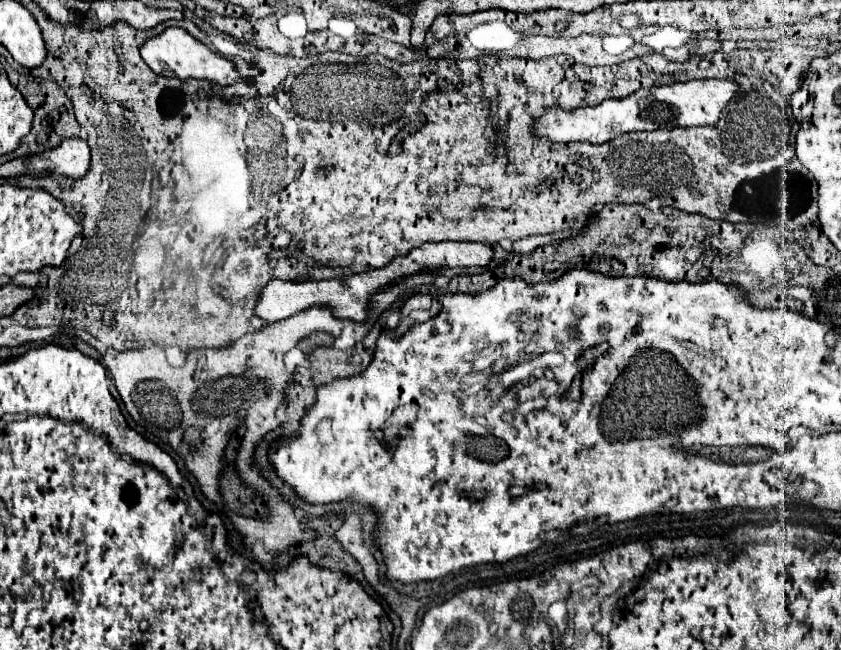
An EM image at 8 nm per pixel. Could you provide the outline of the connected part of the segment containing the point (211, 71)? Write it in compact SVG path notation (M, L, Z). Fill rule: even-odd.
M169 26L161 34L149 38L139 48L139 52L141 52L141 58L147 62L147 66L155 74L161 74L161 76L167 76L167 78L181 78L181 80L199 78L199 80L211 80L211 82L217 82L217 84L223 84L223 86L237 80L237 72L235 72L233 62L215 54L201 40L197 40L187 30L177 28L177 26Z

